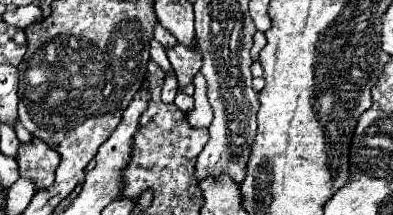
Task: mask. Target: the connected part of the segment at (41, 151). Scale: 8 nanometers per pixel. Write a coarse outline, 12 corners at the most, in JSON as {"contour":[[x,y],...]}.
{"contour":[[34,140],[20,146],[20,176],[40,192],[52,186],[60,156]]}

